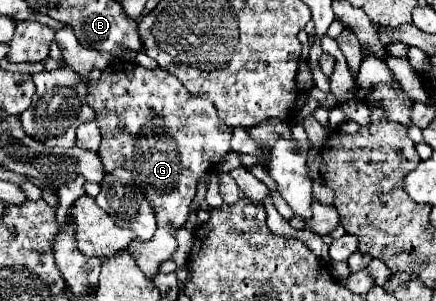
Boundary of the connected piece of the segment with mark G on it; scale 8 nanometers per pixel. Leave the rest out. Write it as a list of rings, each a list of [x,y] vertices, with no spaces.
[[[117,60],[107,70],[103,70],[99,80],[91,80],[87,86],[89,86],[87,102],[95,110],[95,122],[103,136],[97,152],[105,166],[105,172],[111,172],[115,168],[129,170],[135,184],[141,188],[141,192],[145,194],[145,198],[149,200],[151,208],[157,214],[159,228],[153,234],[151,242],[133,240],[127,248],[135,256],[141,270],[149,274],[149,278],[153,278],[157,274],[159,264],[169,260],[171,254],[177,250],[177,240],[173,240],[171,230],[165,226],[173,224],[181,228],[187,222],[189,204],[195,198],[199,180],[207,174],[207,168],[211,170],[213,166],[217,166],[231,150],[233,128],[225,126],[221,118],[217,118],[217,110],[209,100],[189,94],[185,86],[177,78],[173,78],[173,74],[161,68],[147,70],[135,62]]]

